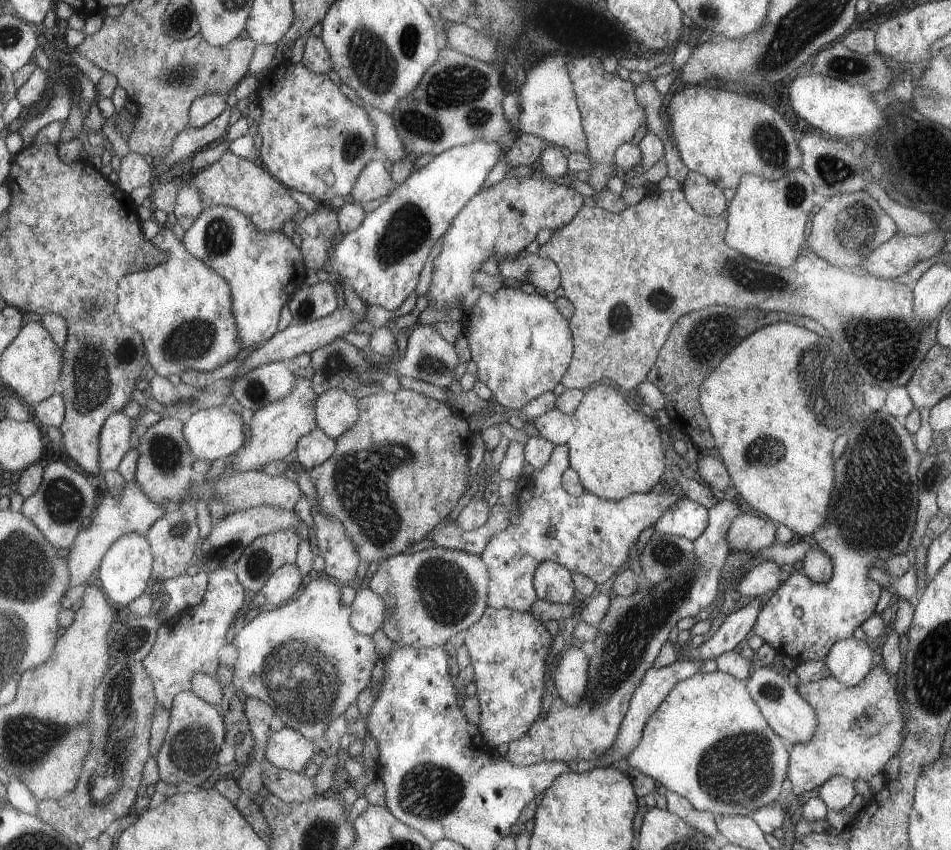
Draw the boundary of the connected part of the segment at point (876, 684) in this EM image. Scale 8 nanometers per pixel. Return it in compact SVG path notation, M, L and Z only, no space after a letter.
M878 663L859 684L855 686L845 686L839 684L835 678L827 677L817 682L800 683L795 687L797 692L805 698L807 704L813 706L813 712L817 716L817 730L805 744L789 745L789 772L785 772L785 778L789 780L788 795L801 796L805 791L812 791L819 788L825 780L831 776L844 776L853 780L867 780L875 774L881 774L883 764L891 758L897 756L897 750L901 748L901 733L905 728L905 720L901 720L900 704L901 681L898 678L891 680L885 674L882 663Z

